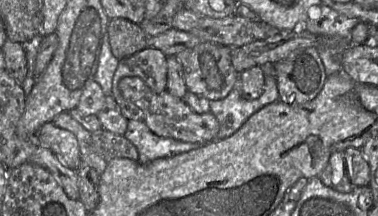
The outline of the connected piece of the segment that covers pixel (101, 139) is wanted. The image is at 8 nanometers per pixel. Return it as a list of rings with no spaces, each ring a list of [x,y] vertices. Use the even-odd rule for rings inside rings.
[[[69,112],[56,115],[52,122],[73,133],[78,141],[81,161],[96,170],[100,176],[114,158],[138,159],[136,147],[123,135],[105,129],[96,132],[86,130]]]

